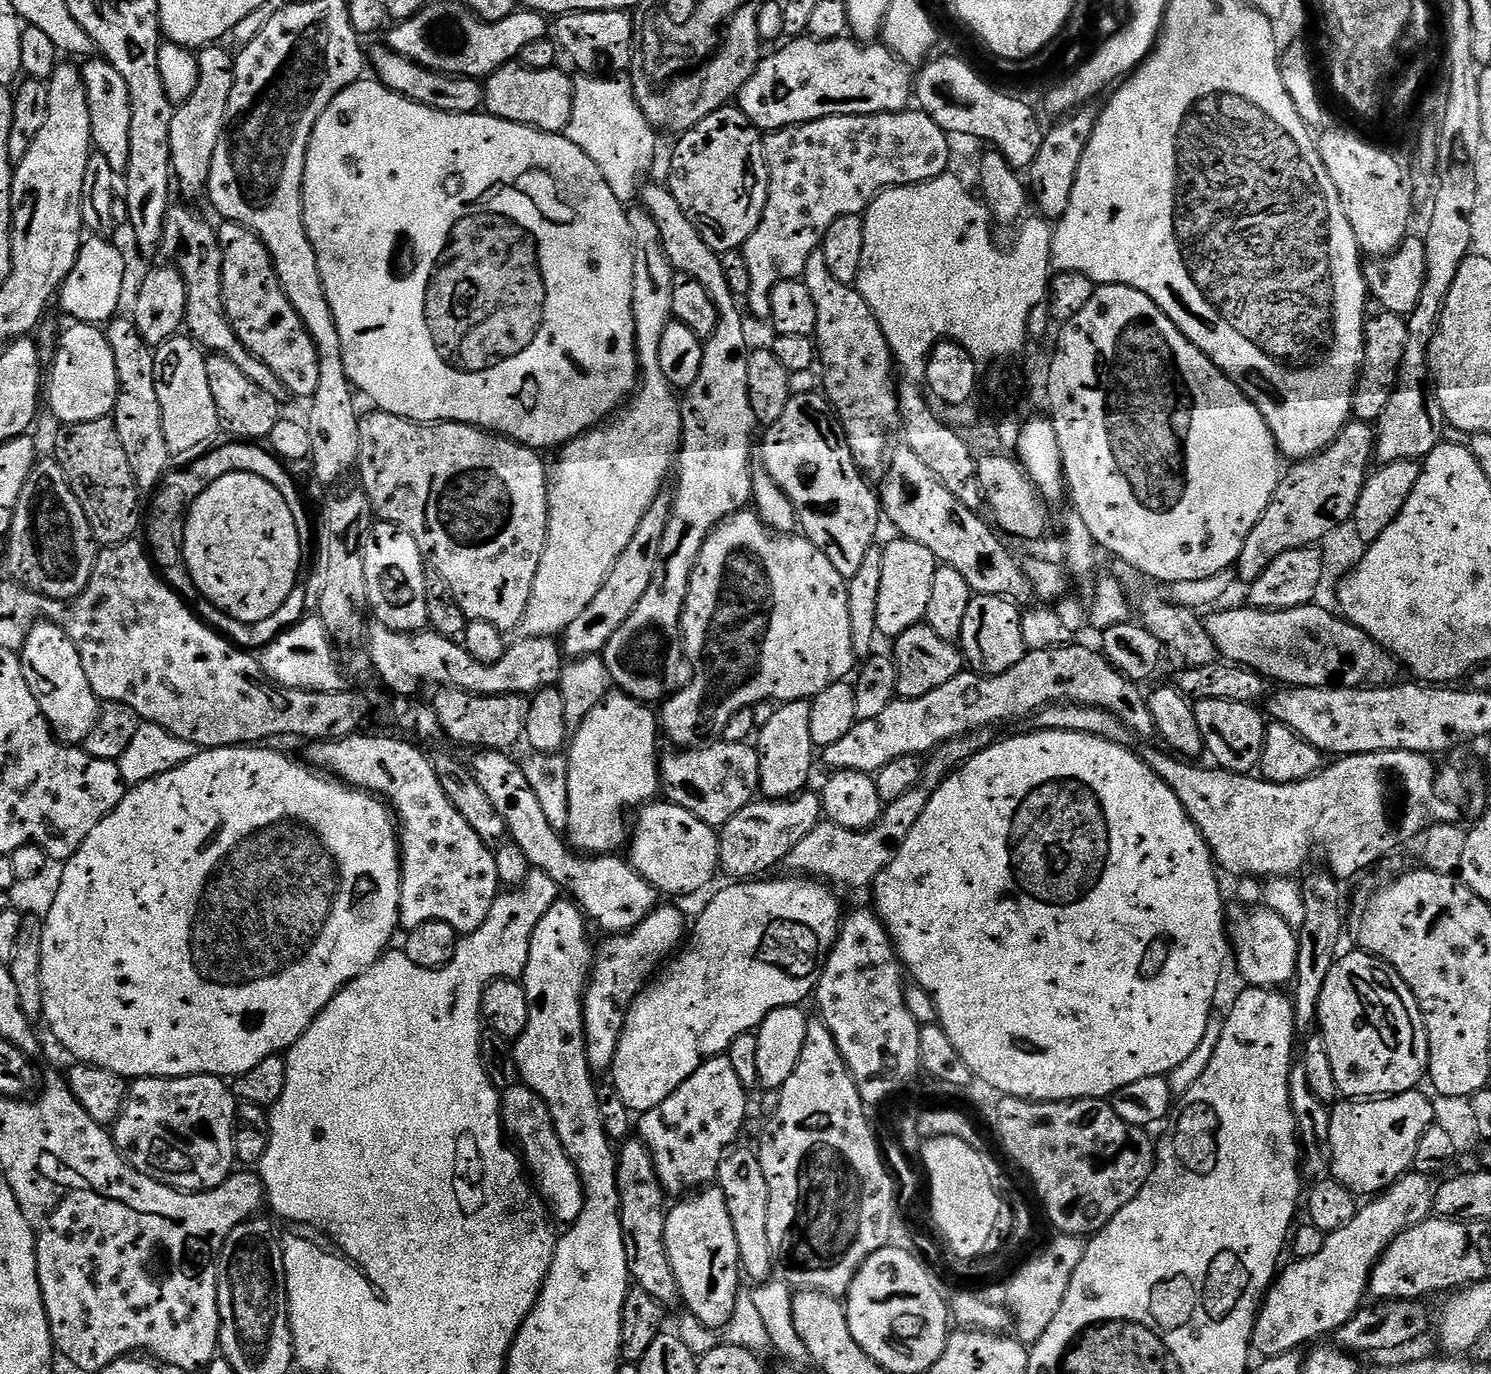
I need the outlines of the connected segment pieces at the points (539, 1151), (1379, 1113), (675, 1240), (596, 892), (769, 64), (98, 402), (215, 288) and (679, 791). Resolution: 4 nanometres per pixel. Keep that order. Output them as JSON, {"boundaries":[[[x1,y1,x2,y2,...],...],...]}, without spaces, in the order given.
{"boundaries":[[[518,1082,503,1089,500,1097,500,1119,511,1147,518,1153,531,1179,537,1185,544,1184,542,1199,549,1217,557,1225,570,1226,584,1209,584,1184,554,1130,554,1122,550,1118,546,1102,542,1102,542,1098,534,1090]],[[1420,1090,1403,1092,1401,1096,1340,1102,1331,1109,1331,1113,1331,1175,1342,1187,1361,1197,1364,1195,1364,1198,1391,1188,1412,1168,1422,1134,1426,1134,1426,1130,1437,1119,1431,1102]],[[708,1186,703,1190,693,1191,685,1195,676,1205,667,1209,666,1218,666,1250,670,1258,670,1266,674,1270,674,1278,680,1287,680,1299,683,1307,698,1322,702,1322,709,1330,727,1329,736,1309,736,1299,742,1294,740,1280,742,1269,738,1254,738,1238,734,1238,734,1222,730,1218,728,1199,718,1186]],[[480,750,475,753,476,756,470,760,470,771,474,779,478,782,478,786,482,786,486,798,490,798,490,802,494,802,494,810,498,810,502,822,506,829,507,835,510,837,511,843,518,846,518,850,522,850,522,854,526,854,529,865,535,871,546,874,553,882,557,889,569,892,571,899,582,909,585,917,589,921,592,920,598,927,604,931,604,934,619,934,621,932,631,932,634,926,638,926,638,922,642,922,655,908,658,906,658,893,650,882,646,882,635,872,631,863,627,859,624,860,620,854,580,854,566,843,565,837,560,836,552,829,549,813,542,810,542,802,538,802,538,794,534,794,534,790,530,786,530,782,526,778,523,767,519,763,515,764,511,760,509,753,504,750]],[[792,38,787,43,773,56,765,55,740,90,739,110,761,133,779,132,781,128,831,116,903,112,913,99,914,80,910,72,908,76,909,65,883,43,865,46,852,38]],[[77,322,69,325,60,336,52,369,46,372,46,406,60,419,61,425,111,417,120,393,114,350,110,350,107,335,97,325]],[[169,207,168,217,164,223,164,239,162,252,169,256,171,263,180,272,186,286,188,305,186,306,186,332,191,339,200,345,201,349,217,356,230,358,250,382,262,386,266,394,280,398,285,395,286,389,282,381,234,334,234,330,228,321,228,315,224,313,224,299,222,299,222,250,220,249,220,237,215,227,211,228,200,216,195,216,188,208]],[[722,738,687,750,672,750,659,757,660,787,667,803,690,810,694,818,717,830,724,827,738,810,753,803,760,786,760,753,751,743,735,744]]]}

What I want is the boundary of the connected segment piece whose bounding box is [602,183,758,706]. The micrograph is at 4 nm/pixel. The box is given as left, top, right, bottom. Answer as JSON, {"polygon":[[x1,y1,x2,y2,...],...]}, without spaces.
{"polygon":[[645,183,643,187,639,189,638,204,639,204,639,207,644,208,648,211,648,213,650,214,650,218,654,218,654,222,656,223,656,229,658,230,658,234,660,235,660,238,662,240,662,246,666,250,666,258,670,261,673,269,675,269,676,272,685,272,685,274,687,274,687,276,689,276,690,278,694,278,698,282,702,282,702,286,706,288,706,294,710,294,710,298,712,299,712,301,715,302,716,309,718,310,718,326,714,330,714,334,712,335,712,337,704,341,704,353,702,354,702,370,698,370,698,378,694,378,694,386,690,386,683,393,684,400,682,396,682,399,679,401,679,405,680,405,680,450,674,461,674,480,676,476,676,493,674,494,671,493,671,496,670,496,670,503,672,505,672,517,669,518,668,520,668,525,666,526,666,534,662,534,662,550,660,551,660,557,658,558,658,566,654,570,654,578,650,582,649,588,646,589,646,594,642,594,642,602,638,602,638,606,634,606,634,614,630,614,630,618,626,618,626,622,622,626,618,626,618,631,615,632,614,638,610,638,610,642,606,642,606,646,604,647,604,651,602,653,604,661,606,662,606,670,610,672,610,678,612,679,613,685,615,685,615,687,619,689,619,691,623,692,625,696,633,696,635,700,640,701,640,703,652,706,652,705,655,705,654,703,655,700,657,700,657,702,663,701,665,698,671,696,673,692,680,691,682,685,685,683,686,677,689,675,690,668,689,668,689,665,686,663,686,657,684,655,684,650,682,647,682,637,680,634,680,619,682,618,682,614,684,613,684,603,686,602,686,594,688,593,688,587,690,586,690,574,694,570,694,566,696,565,696,559,698,558,698,554,702,550,702,546,706,542,706,538,708,537,710,533,713,532,713,530,716,528,716,525,721,524,721,522,724,521,725,518,727,518,728,516,734,515,736,512,745,511,745,509,747,509,749,505,752,504,752,470,754,467,754,444,752,448,752,431,754,430,757,431,758,425,757,425,756,419,754,418,754,410,750,410,750,390,746,386,746,366,748,365,748,354,750,351,750,345,748,345,748,336,746,333,744,333,745,313,742,311,742,308,741,308,742,313,740,313,740,308,738,305,736,305,736,296,734,293,732,293,732,284,730,281,728,281,728,272,726,269,724,269,723,262,720,261,720,260,723,260,721,253,714,251,714,249,711,248,710,246,706,246,706,242,702,242,702,234,698,234,698,230,694,230,694,226,690,222,690,218,686,218,686,214,682,214,682,206,678,206,678,198,674,198,674,194,672,193,671,190,667,188,667,186,665,186,663,183,648,184,648,185,646,184,647,183]]}

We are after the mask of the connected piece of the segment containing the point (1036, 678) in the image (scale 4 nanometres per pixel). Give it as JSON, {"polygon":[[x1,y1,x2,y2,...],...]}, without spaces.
{"polygon":[[1073,642,1067,647,1025,651,1022,662,1018,666,1010,666,997,676,982,676,978,672,965,670,958,673,950,682,938,686,938,690,930,690,930,694,922,694,922,698,910,698,909,700,895,699,882,714,874,718,857,720,855,726,834,746,823,749,822,756,832,770,854,770,855,772,867,772,875,774,882,770,888,762,894,762,894,758,903,756,924,756,931,754,941,744,950,742,959,736,967,736,970,732,977,732,980,728,992,728,996,724,1004,724,1007,720,1024,720,1035,717,1042,708,1048,708,1052,704,1081,704,1082,706,1094,706,1114,714,1137,737,1156,736,1154,718,1148,709,1145,693,1140,693,1141,685,1134,680,1127,680,1120,671,1104,656,1103,651,1087,648,1084,644]]}

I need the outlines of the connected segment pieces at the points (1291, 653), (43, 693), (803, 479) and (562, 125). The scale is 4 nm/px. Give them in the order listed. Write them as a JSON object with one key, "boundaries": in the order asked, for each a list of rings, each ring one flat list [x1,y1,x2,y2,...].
{"boundaries":[[[1313,602,1281,612,1267,612,1251,606,1216,610,1203,623,1219,655,1227,663,1249,668,1265,681,1277,680,1280,686,1379,688,1397,679,1397,661,1383,646,1335,611,1327,612,1318,605]],[[37,622,18,655,26,686,30,686,30,694,34,694,42,714,48,719,53,736,62,744,83,745,84,740,90,738,90,730,94,730,94,722,98,722,102,704,96,699,90,678,86,678,86,670,82,670,82,658,74,642,68,640,68,635,58,625]],[[797,391,789,398,782,418,767,425,764,445,758,448,758,460,796,508,799,531,807,540,814,542,826,558,830,558,838,574,847,578,858,574,866,554,877,543,876,531,882,525,882,509,879,495,868,489,865,473,860,471,850,454,848,439,844,437,844,429,836,419,831,404,819,391,816,392]],[[519,62,504,64,486,77,483,111,499,120,536,128,539,132,563,133,574,110,574,80,562,68,534,70]]]}

